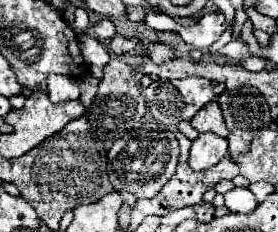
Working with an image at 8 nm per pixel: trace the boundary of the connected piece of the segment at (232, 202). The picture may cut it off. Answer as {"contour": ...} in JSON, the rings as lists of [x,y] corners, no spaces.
{"contour":[[[234,188],[224,194],[224,206],[230,212],[252,212],[256,208],[256,198],[248,188]]]}

